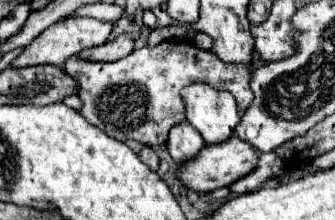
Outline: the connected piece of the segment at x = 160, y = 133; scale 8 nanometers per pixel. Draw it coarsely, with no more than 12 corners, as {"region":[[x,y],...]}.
{"region":[[192,42],[116,62],[72,56],[80,114],[122,142],[164,144],[180,90],[204,82],[254,100],[252,68]]}

